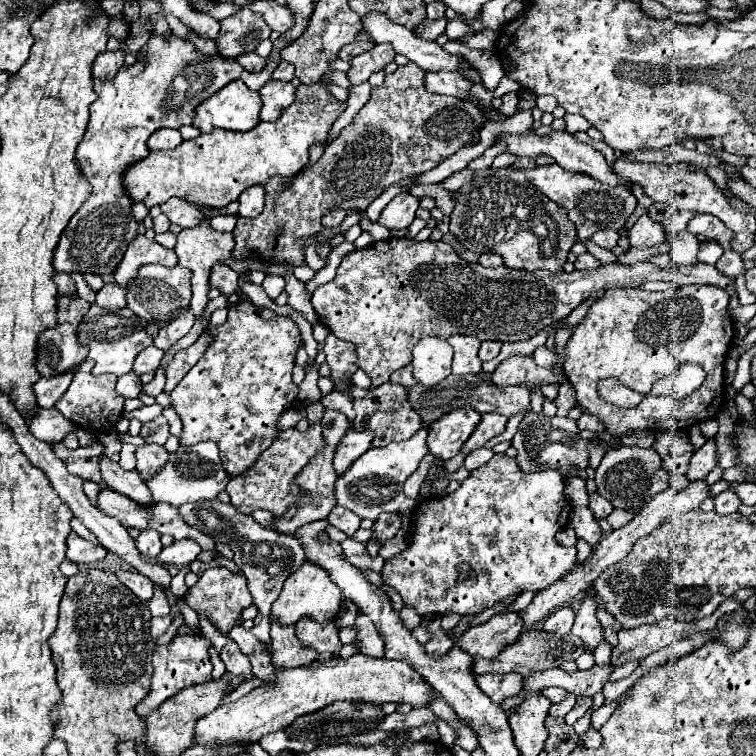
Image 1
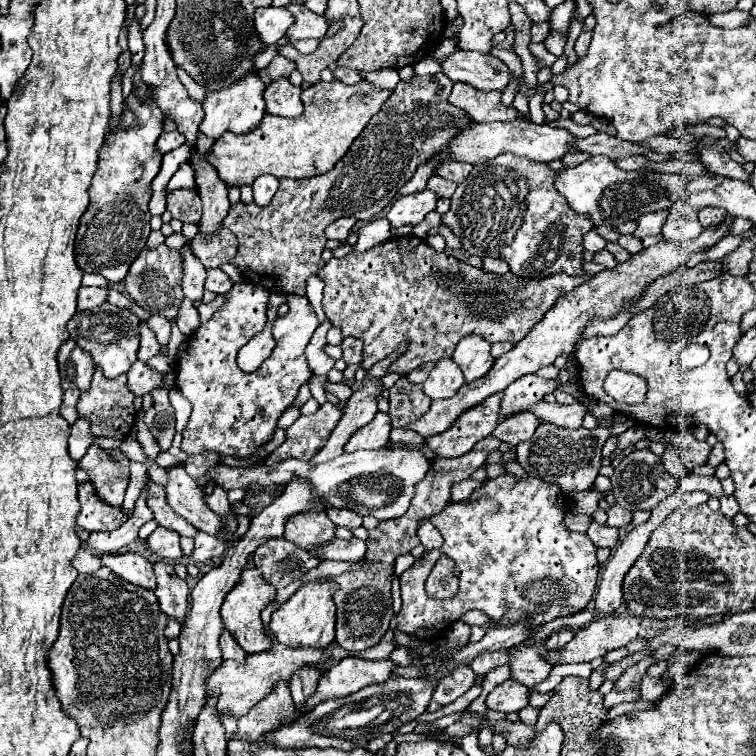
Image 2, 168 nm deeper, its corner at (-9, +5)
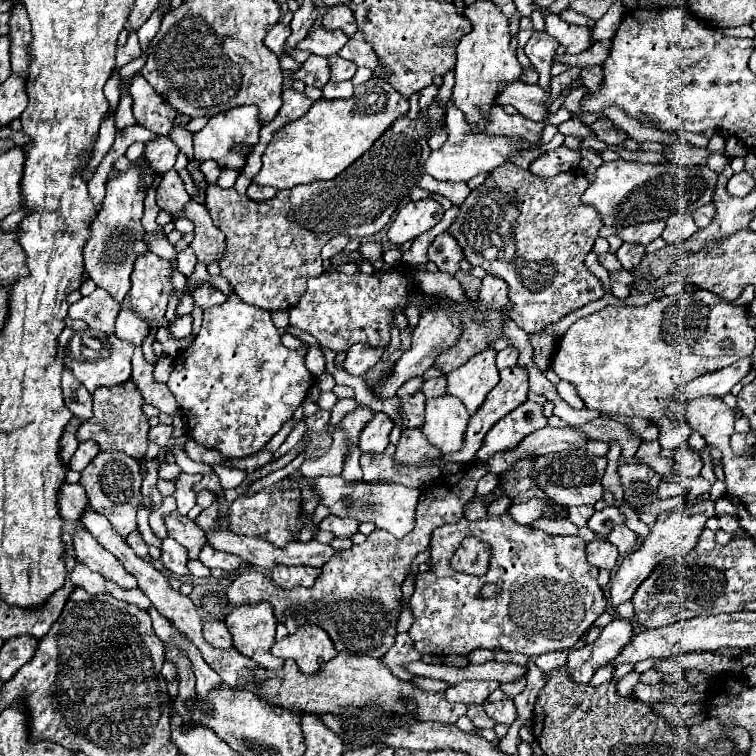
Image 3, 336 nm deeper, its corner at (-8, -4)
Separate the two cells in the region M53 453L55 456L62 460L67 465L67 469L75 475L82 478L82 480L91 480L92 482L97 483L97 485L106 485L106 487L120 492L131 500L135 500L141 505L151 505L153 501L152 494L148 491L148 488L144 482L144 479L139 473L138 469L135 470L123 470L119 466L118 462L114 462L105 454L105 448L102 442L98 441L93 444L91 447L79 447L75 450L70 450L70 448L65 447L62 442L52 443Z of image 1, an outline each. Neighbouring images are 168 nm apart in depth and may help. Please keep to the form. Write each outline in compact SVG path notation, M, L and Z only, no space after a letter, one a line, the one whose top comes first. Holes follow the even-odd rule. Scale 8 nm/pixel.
M98 441L91 447L79 447L75 450L65 447L62 442L52 443L53 453L67 465L67 469L82 480L91 480L97 485L104 485L99 468L98 458L100 453L105 453L102 442Z
M100 453L98 463L106 487L128 496L141 505L151 505L154 502L138 469L123 470L118 462L111 460L105 453Z

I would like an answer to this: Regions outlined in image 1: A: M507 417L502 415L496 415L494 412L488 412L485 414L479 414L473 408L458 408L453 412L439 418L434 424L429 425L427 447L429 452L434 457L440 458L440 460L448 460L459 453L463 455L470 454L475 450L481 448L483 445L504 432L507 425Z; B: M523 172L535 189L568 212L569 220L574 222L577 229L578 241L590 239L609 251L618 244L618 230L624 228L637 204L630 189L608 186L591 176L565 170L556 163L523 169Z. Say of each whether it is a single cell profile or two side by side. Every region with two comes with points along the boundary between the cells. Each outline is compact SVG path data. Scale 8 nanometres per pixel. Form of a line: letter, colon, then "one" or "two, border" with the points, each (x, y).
A: two, border (482, 415), (474, 430), (459, 448), (460, 452)
B: two, border (617, 231), (610, 228), (597, 229), (590, 238)

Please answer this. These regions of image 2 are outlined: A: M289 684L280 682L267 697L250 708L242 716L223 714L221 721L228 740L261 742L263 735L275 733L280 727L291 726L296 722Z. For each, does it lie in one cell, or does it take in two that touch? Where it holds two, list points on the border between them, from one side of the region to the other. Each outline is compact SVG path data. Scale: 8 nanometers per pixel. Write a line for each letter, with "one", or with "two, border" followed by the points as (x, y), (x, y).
A: one

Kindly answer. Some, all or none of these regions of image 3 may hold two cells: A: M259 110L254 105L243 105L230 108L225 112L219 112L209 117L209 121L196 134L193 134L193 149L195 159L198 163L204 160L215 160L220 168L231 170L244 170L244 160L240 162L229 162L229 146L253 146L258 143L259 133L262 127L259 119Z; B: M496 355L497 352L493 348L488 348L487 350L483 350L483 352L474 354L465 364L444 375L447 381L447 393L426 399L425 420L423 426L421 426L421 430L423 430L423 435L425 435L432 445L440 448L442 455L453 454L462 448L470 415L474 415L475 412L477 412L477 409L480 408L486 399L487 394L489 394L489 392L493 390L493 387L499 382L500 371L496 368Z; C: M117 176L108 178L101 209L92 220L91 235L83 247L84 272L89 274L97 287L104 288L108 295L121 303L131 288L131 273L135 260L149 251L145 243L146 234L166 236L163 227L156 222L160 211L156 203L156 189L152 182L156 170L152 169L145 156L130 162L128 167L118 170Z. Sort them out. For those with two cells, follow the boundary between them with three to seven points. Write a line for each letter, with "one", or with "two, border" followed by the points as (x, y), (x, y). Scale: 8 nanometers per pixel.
A: one
B: two, border (447, 393), (454, 395), (463, 404), (469, 415)
C: two, border (151, 185), (146, 188), (143, 212), (140, 219), (146, 233)

